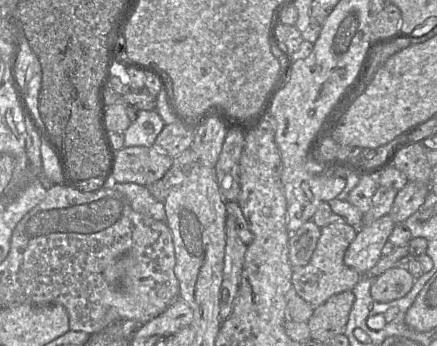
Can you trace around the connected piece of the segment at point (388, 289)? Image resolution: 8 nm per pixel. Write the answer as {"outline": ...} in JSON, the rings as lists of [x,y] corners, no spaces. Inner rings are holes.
{"outline":[[[391,268],[374,279],[370,293],[374,301],[388,303],[406,296],[414,282],[406,268]]]}

